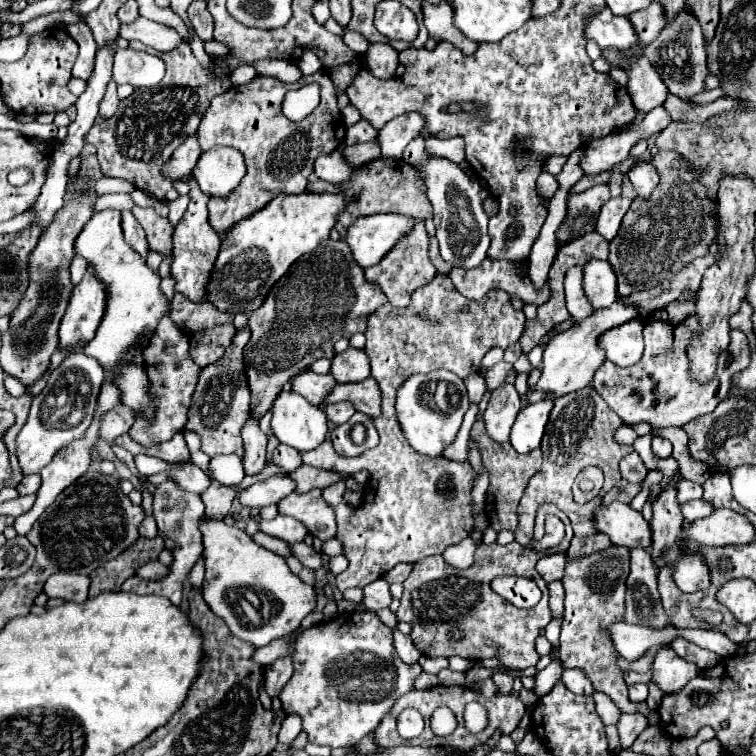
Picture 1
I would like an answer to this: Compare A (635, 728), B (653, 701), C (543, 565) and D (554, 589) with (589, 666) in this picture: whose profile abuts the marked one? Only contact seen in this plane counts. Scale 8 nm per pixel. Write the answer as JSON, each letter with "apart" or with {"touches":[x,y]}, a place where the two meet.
{"A":{"touches":[640,713]},"B":{"touches":[649,707]},"C":{"touches":[564,568]},"D":{"touches":[563,597]}}

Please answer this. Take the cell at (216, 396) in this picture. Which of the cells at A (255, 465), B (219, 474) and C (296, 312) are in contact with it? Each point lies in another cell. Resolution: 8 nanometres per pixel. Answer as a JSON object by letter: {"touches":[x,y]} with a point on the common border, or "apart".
{"A":{"touches":[241,436]},"B":{"touches":[226,454]},"C":{"touches":[246,372]}}

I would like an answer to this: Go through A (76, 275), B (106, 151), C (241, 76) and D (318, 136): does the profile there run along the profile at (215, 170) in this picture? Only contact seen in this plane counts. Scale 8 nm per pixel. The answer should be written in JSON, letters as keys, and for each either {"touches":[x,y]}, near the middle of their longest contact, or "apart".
{"A":"apart","B":"apart","C":"apart","D":{"touches":[244,163]}}

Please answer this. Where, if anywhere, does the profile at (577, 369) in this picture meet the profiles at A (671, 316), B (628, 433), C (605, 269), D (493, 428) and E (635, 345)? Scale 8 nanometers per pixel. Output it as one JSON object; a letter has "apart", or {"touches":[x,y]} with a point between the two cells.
{"A":{"touches":[596,371]},"B":"apart","C":{"touches":[606,307]},"D":"apart","E":{"touches":[609,329]}}

